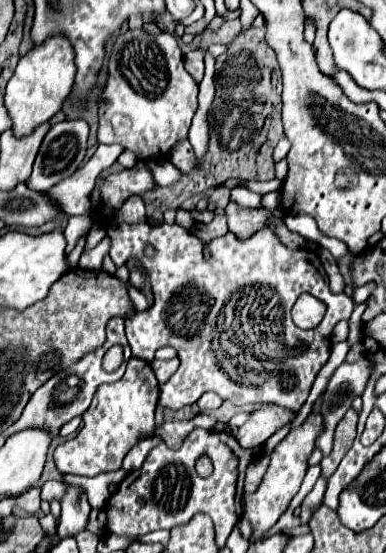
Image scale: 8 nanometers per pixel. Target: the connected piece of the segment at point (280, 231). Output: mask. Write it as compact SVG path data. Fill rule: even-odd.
M228 203L226 207L226 219L228 219L228 229L234 233L240 241L250 239L254 233L262 231L264 227L272 227L276 237L290 249L300 249L306 247L306 239L300 237L298 233L292 233L284 225L284 211L282 207L276 207L274 211L268 209L246 209L236 203Z

